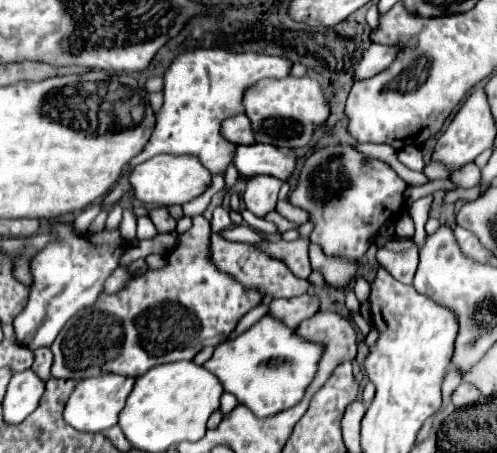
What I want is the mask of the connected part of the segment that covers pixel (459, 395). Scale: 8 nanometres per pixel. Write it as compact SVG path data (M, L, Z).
M462 382L450 396L450 402L456 406L456 408L462 408L462 406L468 406L468 404L476 404L480 400L480 392L472 386L472 384L466 384Z

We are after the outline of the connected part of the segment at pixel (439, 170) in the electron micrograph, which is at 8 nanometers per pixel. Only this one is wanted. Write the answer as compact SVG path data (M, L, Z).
M430 160L428 166L424 168L424 174L426 174L428 178L446 178L446 176L448 176L448 166L442 164L442 162Z

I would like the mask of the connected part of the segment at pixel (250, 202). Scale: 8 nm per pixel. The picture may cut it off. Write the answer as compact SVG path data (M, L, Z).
M252 176L246 184L244 192L244 202L250 212L254 212L258 218L264 218L270 210L276 208L276 198L280 192L280 186L284 182L276 180L274 176Z

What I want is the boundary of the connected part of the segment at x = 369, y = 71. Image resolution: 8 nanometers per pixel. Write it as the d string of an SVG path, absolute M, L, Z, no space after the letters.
M372 44L362 60L358 62L358 66L352 72L354 80L366 80L372 78L376 74L380 74L384 68L388 68L388 64L392 64L392 60L396 58L396 46L382 46L382 44Z

